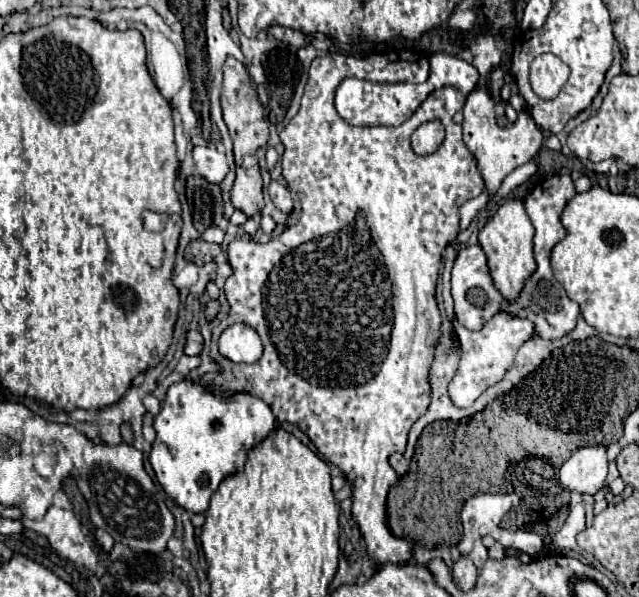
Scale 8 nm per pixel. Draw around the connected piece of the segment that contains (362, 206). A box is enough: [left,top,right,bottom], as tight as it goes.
[199,49,483,569]

